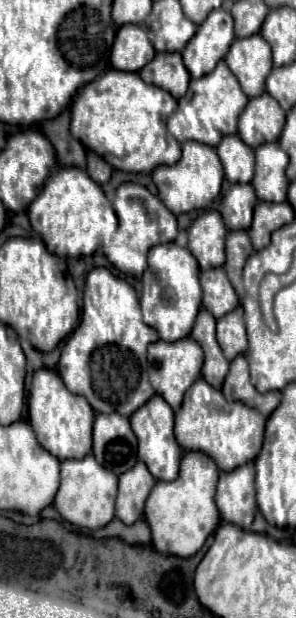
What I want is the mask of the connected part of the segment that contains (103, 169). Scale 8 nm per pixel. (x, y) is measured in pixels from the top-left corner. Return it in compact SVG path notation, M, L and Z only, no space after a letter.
M88 152L88 174L98 182L98 184L106 184L112 176L112 166L106 164L98 154Z

